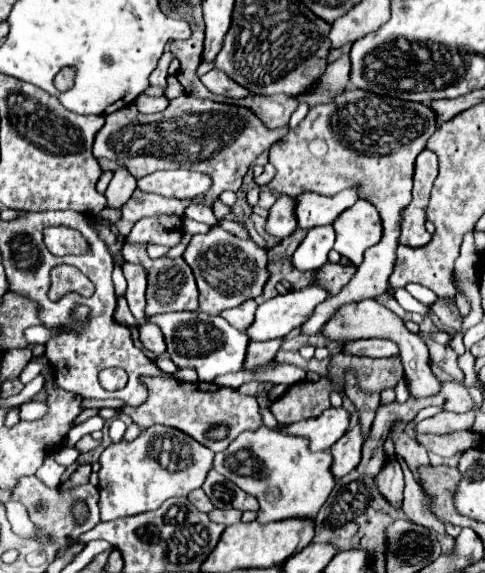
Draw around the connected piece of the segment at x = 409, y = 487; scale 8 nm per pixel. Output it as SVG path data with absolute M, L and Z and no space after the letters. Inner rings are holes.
M398 454L397 460L404 474L404 505L402 505L404 515L406 515L412 523L418 523L418 525L422 525L422 527L426 527L426 529L438 531L440 535L448 535L446 529L444 529L444 523L438 521L438 519L428 511L428 497L424 495L424 491L414 479L405 460Z

